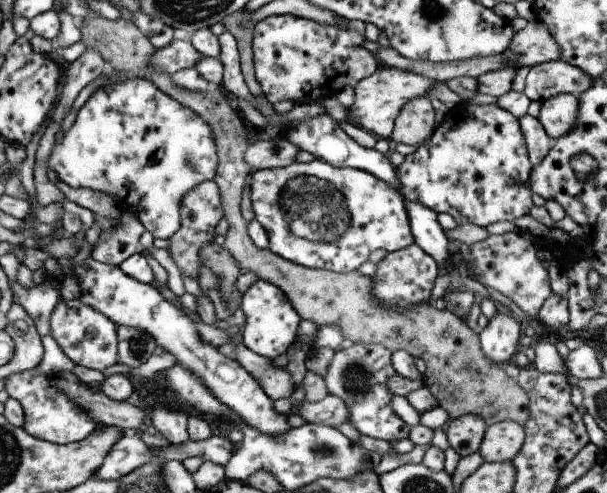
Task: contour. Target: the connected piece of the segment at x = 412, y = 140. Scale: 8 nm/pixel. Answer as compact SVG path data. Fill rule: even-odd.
M426 95L409 101L398 114L389 141L392 145L422 145L436 128L435 112Z

